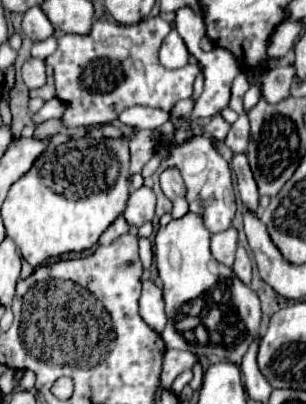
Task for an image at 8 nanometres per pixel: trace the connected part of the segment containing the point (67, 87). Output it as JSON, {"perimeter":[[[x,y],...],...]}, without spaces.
{"perimeter":[[[156,16],[156,18],[148,18],[138,24],[130,24],[130,26],[96,20],[92,26],[92,32],[86,38],[74,36],[74,34],[58,36],[56,52],[50,54],[44,62],[54,68],[56,98],[66,106],[64,114],[60,116],[60,122],[66,128],[78,128],[78,126],[86,128],[86,126],[110,124],[120,116],[122,110],[130,106],[150,106],[150,108],[160,108],[160,110],[170,112],[178,100],[190,98],[194,80],[200,72],[198,64],[188,64],[178,70],[168,70],[160,66],[158,62],[158,48],[170,30],[172,26],[160,16]]]}

